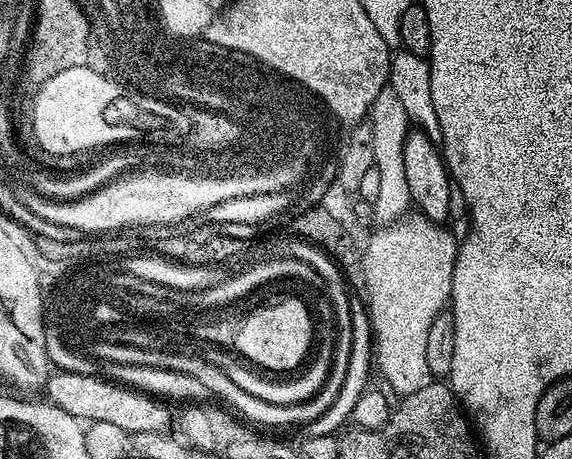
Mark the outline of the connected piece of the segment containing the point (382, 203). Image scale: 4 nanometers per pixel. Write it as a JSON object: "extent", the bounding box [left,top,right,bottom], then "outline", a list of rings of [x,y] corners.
{"extent":[370,88,412,224],"outline":[[[391,88],[378,92],[378,100],[374,100],[370,111],[370,123],[373,128],[373,140],[370,143],[374,152],[373,164],[379,171],[379,195],[374,211],[381,218],[381,223],[388,224],[409,213],[412,200],[410,184],[406,184],[406,171],[402,165],[402,150],[410,129],[410,121],[405,106]]]}

